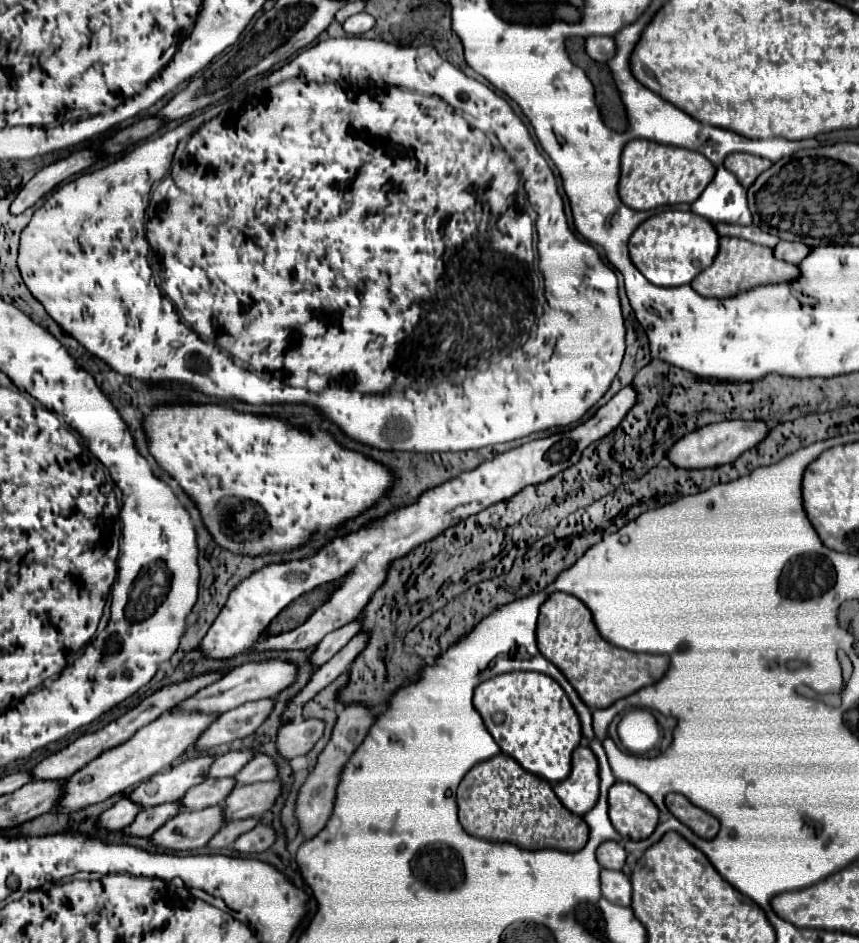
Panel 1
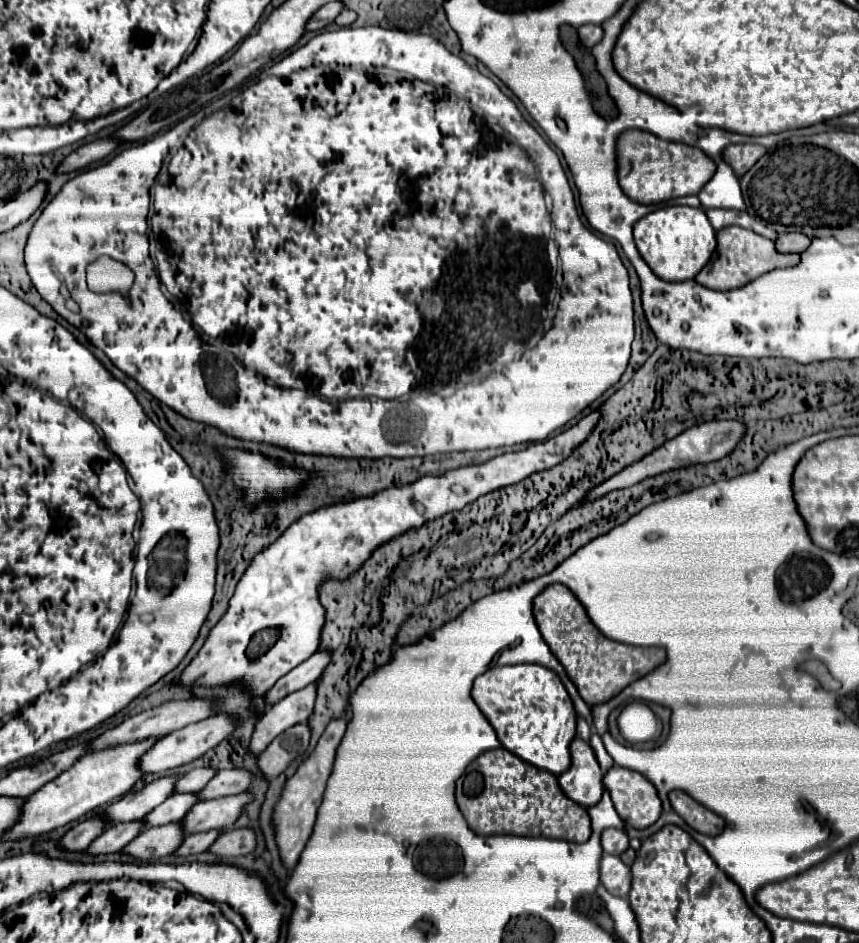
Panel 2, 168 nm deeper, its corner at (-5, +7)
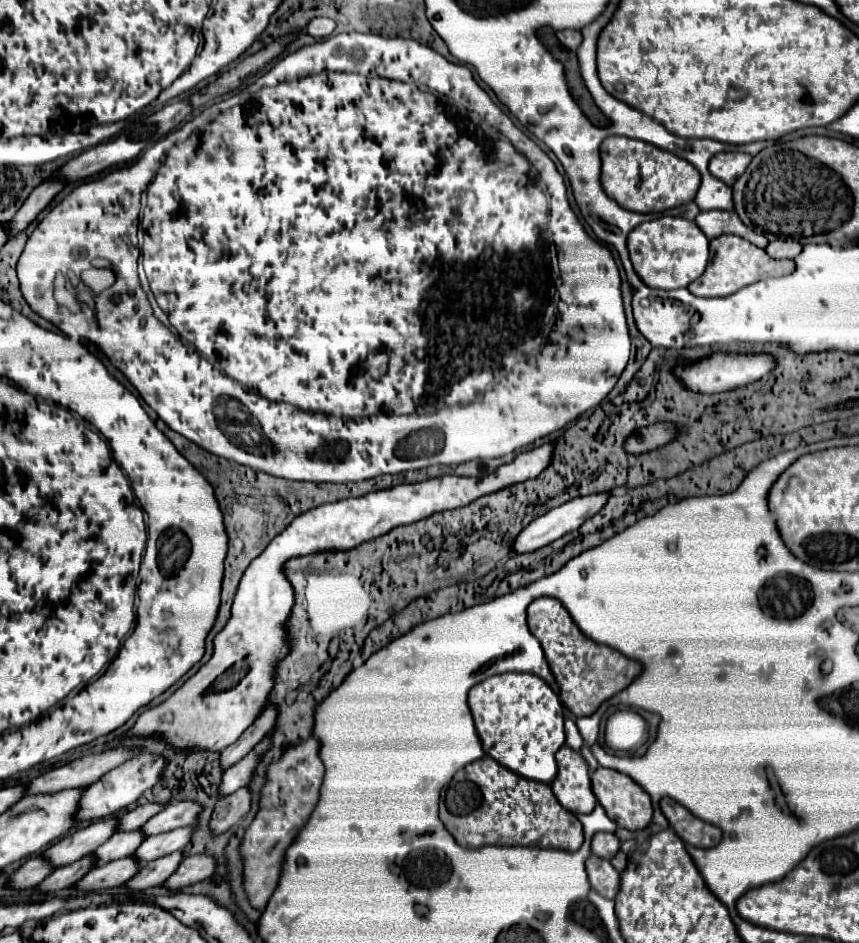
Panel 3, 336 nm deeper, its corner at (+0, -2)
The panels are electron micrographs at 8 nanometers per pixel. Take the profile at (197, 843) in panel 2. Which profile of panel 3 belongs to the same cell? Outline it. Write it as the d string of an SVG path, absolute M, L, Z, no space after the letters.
M175 851L167 857L161 857L157 861L151 861L151 863L145 863L143 869L131 879L127 881L127 887L133 889L133 891L143 891L147 887L153 887L153 885L161 885L165 879L171 877L171 873L177 871L179 863L183 861L183 851Z

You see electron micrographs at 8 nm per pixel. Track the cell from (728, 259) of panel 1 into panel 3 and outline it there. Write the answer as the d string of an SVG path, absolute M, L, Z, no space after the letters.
M723 235L723 237L717 237L711 241L709 265L707 265L705 273L699 279L695 279L695 283L691 283L687 289L697 297L727 297L751 283L757 283L759 279L783 277L783 275L791 275L793 271L795 271L795 261L789 261L789 259L775 261L769 255L765 255L765 251L753 247L751 243L743 241L741 237Z

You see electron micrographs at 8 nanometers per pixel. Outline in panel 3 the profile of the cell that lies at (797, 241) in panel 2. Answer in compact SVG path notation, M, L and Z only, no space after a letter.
M777 239L767 245L767 255L773 259L795 259L801 253L803 245L793 239Z

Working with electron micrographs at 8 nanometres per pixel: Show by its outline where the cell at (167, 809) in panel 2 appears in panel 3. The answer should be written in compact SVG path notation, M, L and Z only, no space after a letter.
M135 829L135 831L123 831L119 835L113 835L107 843L103 843L95 855L99 855L99 861L101 863L107 863L107 861L113 861L113 859L121 859L121 857L127 857L127 855L133 855L137 851L137 847L145 841L147 837L141 835L141 829Z

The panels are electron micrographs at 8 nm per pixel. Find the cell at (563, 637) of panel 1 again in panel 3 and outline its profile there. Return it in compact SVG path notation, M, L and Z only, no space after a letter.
M539 597L527 607L527 623L529 631L539 639L547 663L559 683L559 697L563 705L575 715L593 715L599 705L619 691L627 689L633 679L643 671L643 665L635 659L621 655L619 651L599 645L585 637L581 629L571 619L569 611L563 607L561 601L553 597Z

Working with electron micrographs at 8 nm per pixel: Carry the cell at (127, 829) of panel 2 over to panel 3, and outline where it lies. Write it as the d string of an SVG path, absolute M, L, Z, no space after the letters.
M89 853L83 859L77 859L75 863L69 863L69 865L55 869L45 881L39 883L39 889L45 893L53 893L53 891L59 891L63 887L69 887L69 885L77 883L83 875L87 875L95 865L97 865L97 857L93 853Z

